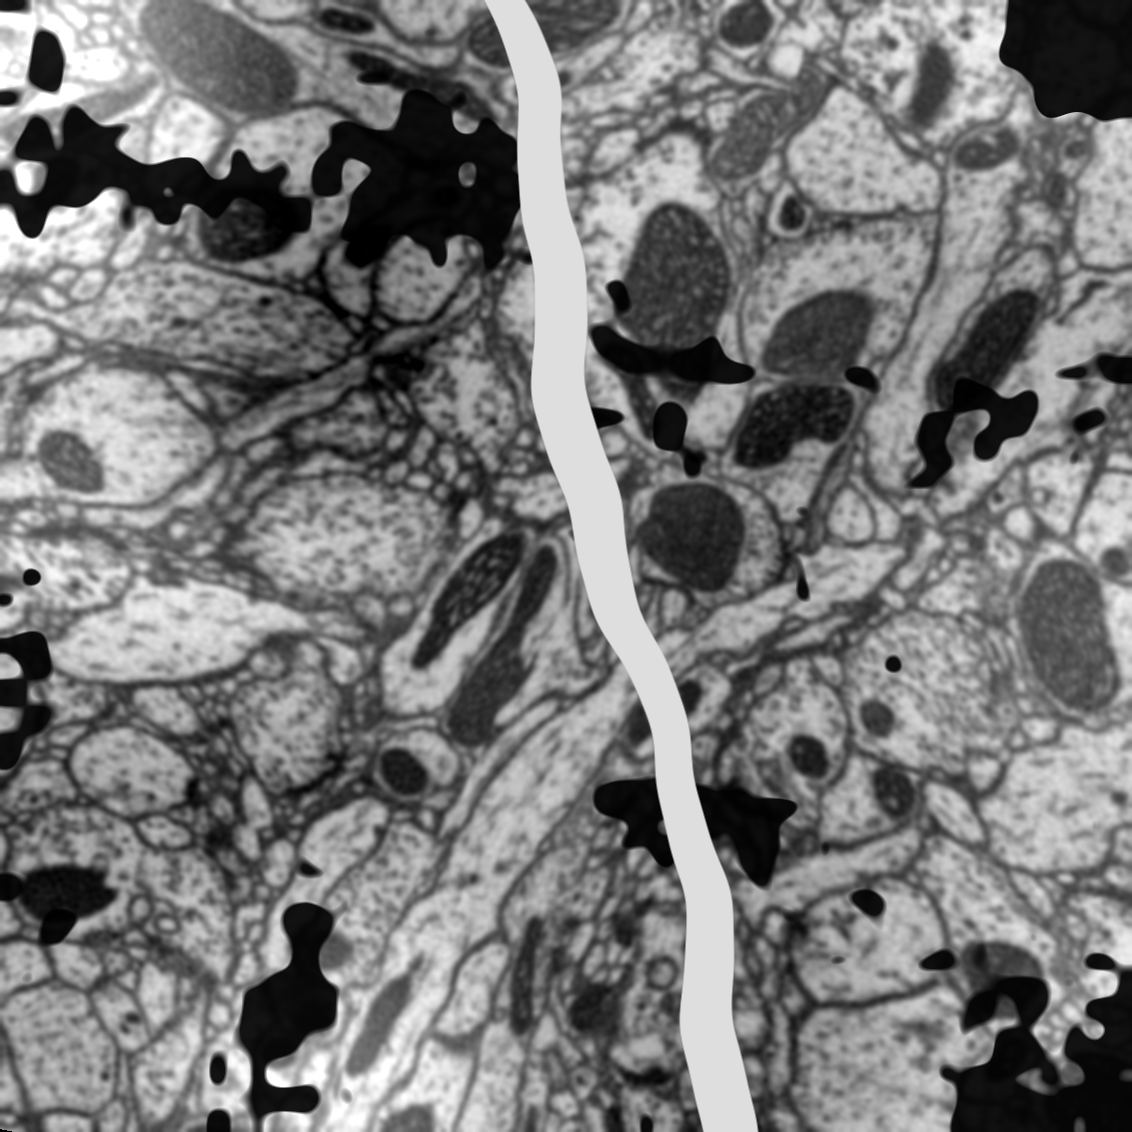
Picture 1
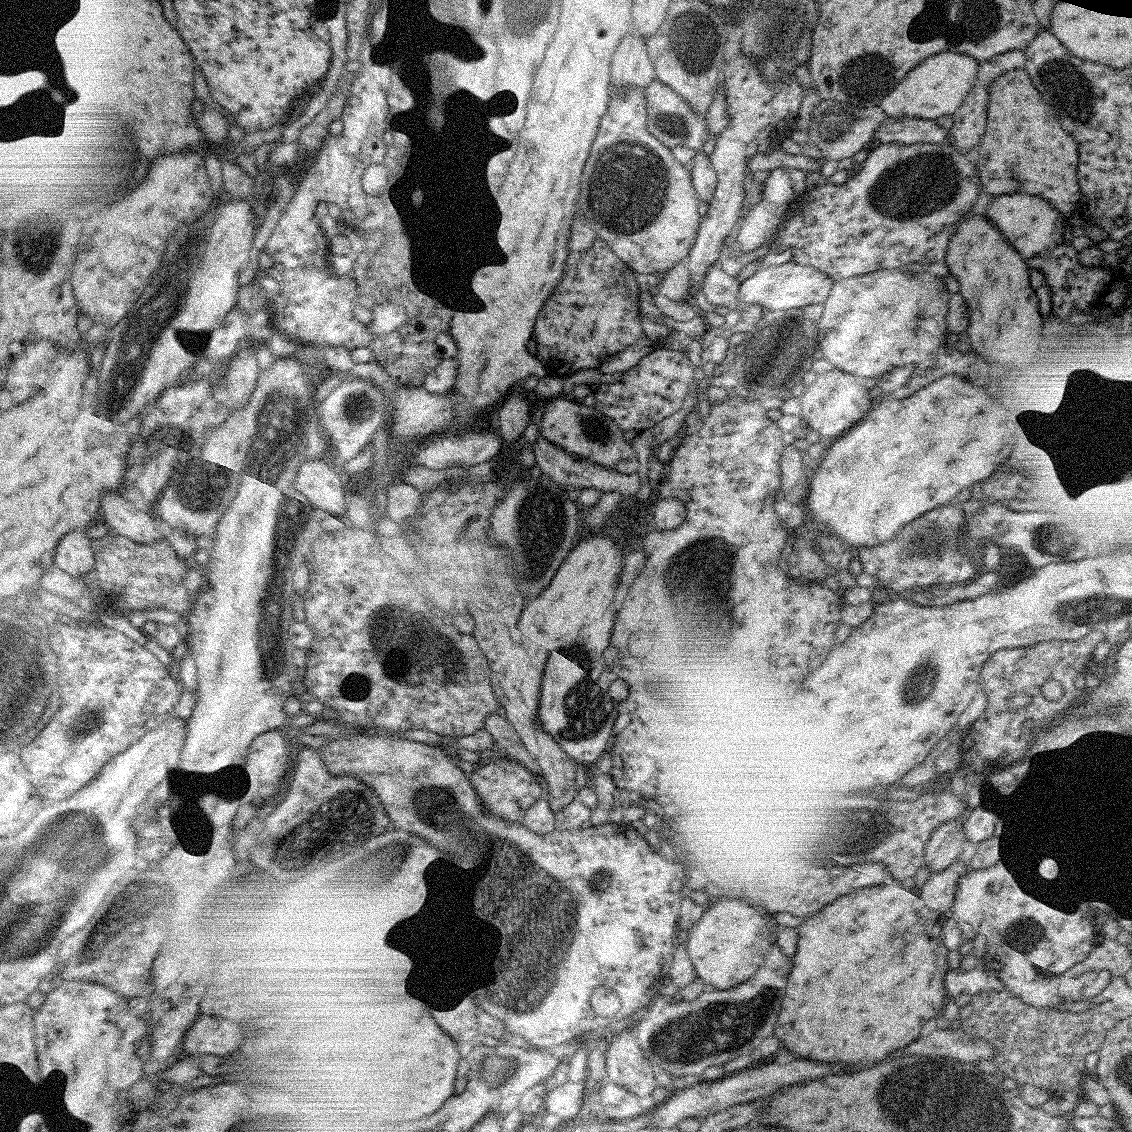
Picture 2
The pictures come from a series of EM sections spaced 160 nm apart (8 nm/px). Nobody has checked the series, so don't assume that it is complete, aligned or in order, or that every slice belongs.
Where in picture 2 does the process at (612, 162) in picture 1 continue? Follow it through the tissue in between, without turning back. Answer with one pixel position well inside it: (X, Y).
(567, 1102)

